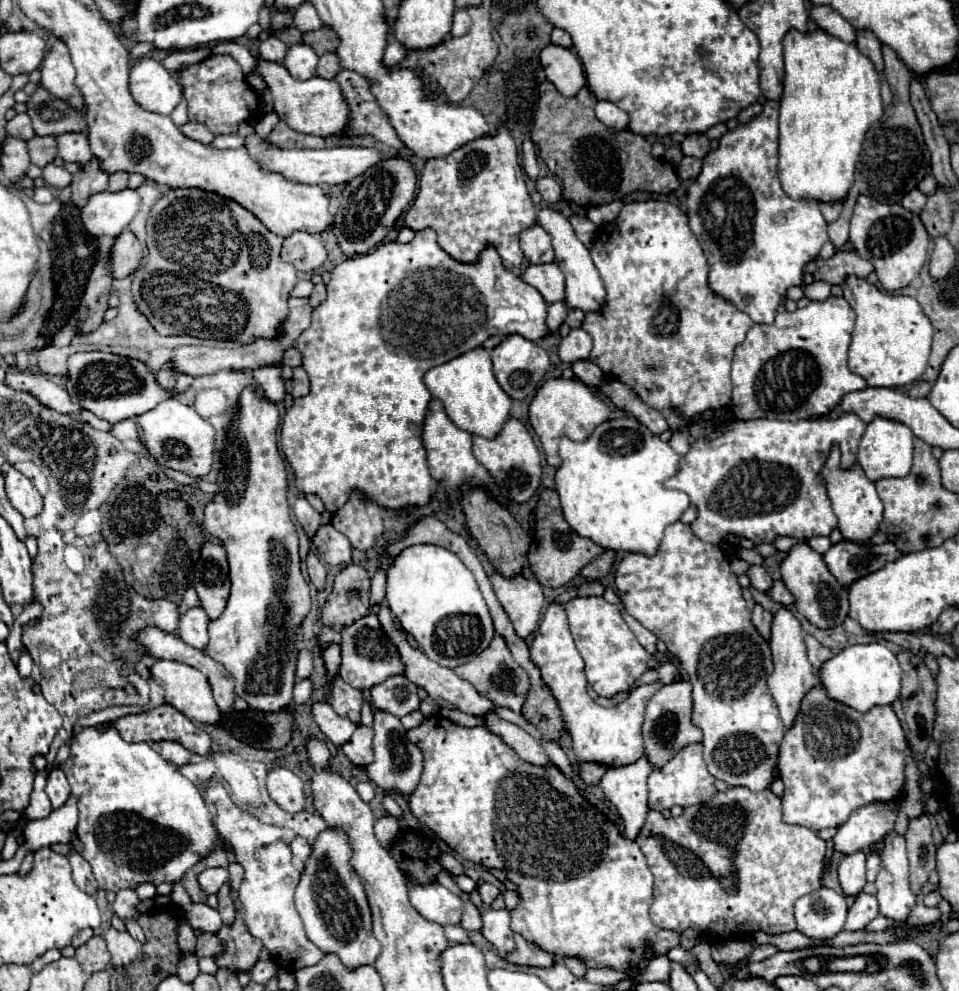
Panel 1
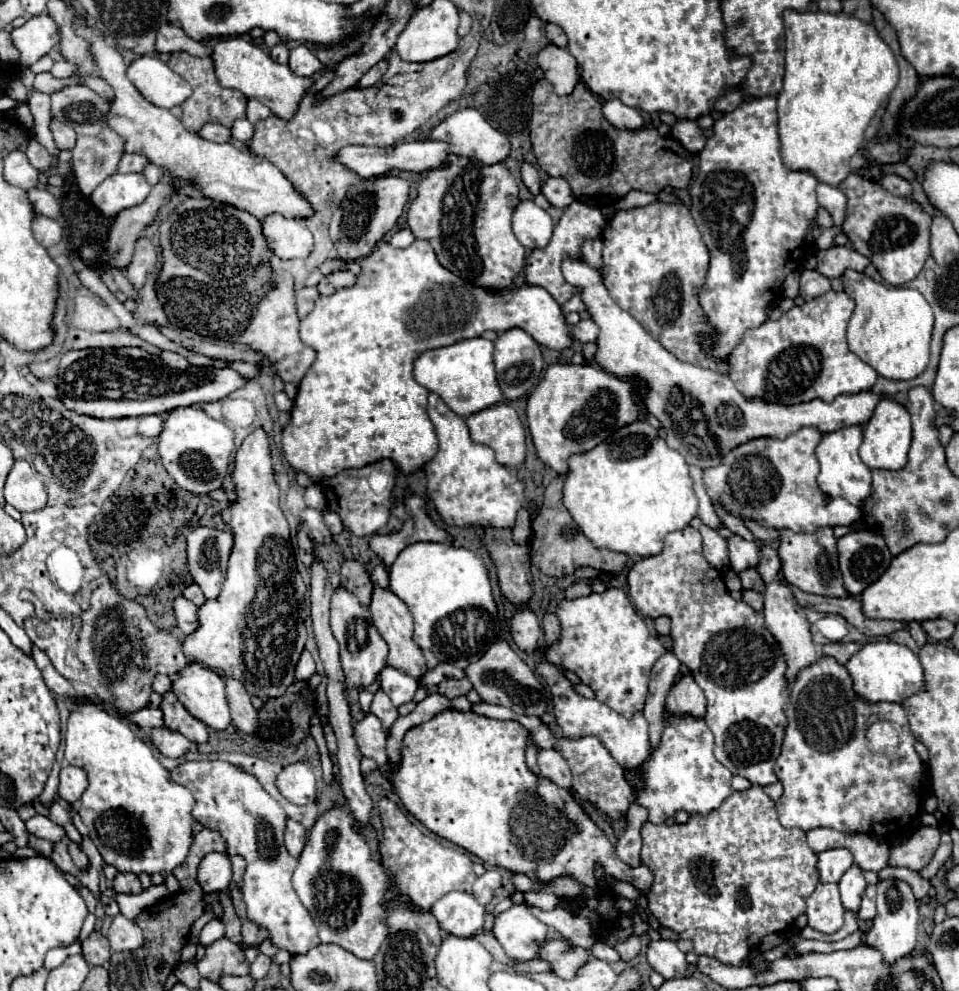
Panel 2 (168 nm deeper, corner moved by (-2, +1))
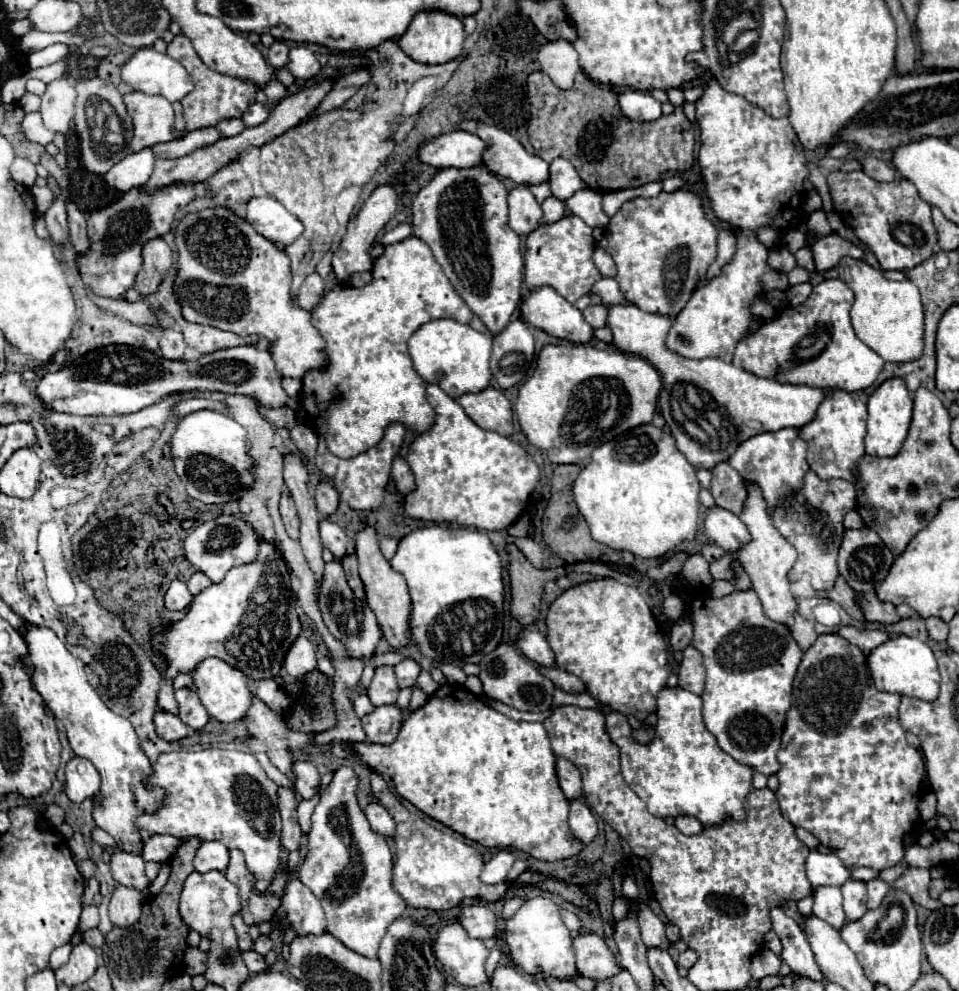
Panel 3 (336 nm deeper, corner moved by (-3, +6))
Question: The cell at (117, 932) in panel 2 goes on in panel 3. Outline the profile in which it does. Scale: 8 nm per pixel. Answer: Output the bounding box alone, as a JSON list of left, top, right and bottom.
[110,884,144,928]

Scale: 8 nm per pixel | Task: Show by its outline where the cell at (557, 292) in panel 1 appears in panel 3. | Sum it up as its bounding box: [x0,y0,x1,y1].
[524,216,602,304]

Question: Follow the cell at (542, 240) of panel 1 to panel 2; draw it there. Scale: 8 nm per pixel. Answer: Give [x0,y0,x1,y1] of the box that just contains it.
[513,201,553,249]

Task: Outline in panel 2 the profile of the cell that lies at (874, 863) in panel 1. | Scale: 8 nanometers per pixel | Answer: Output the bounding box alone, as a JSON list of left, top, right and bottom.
[889,827,941,871]

